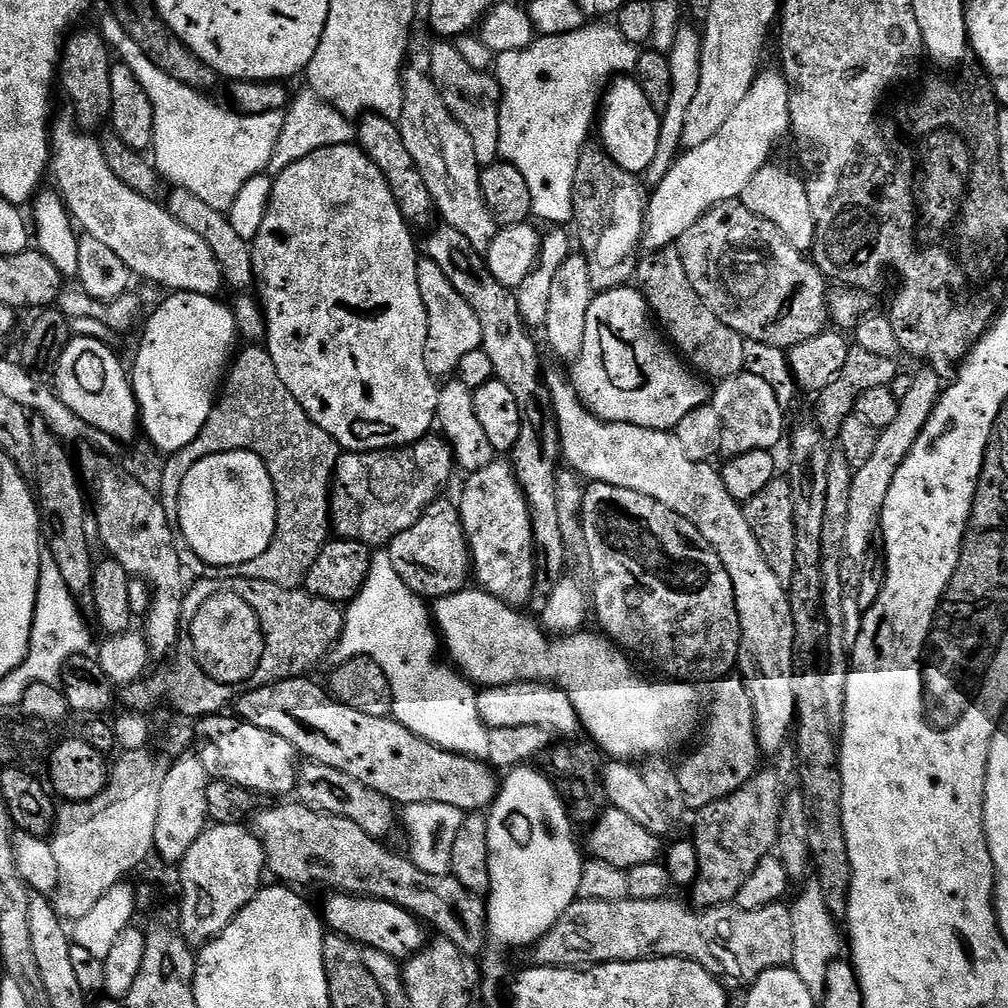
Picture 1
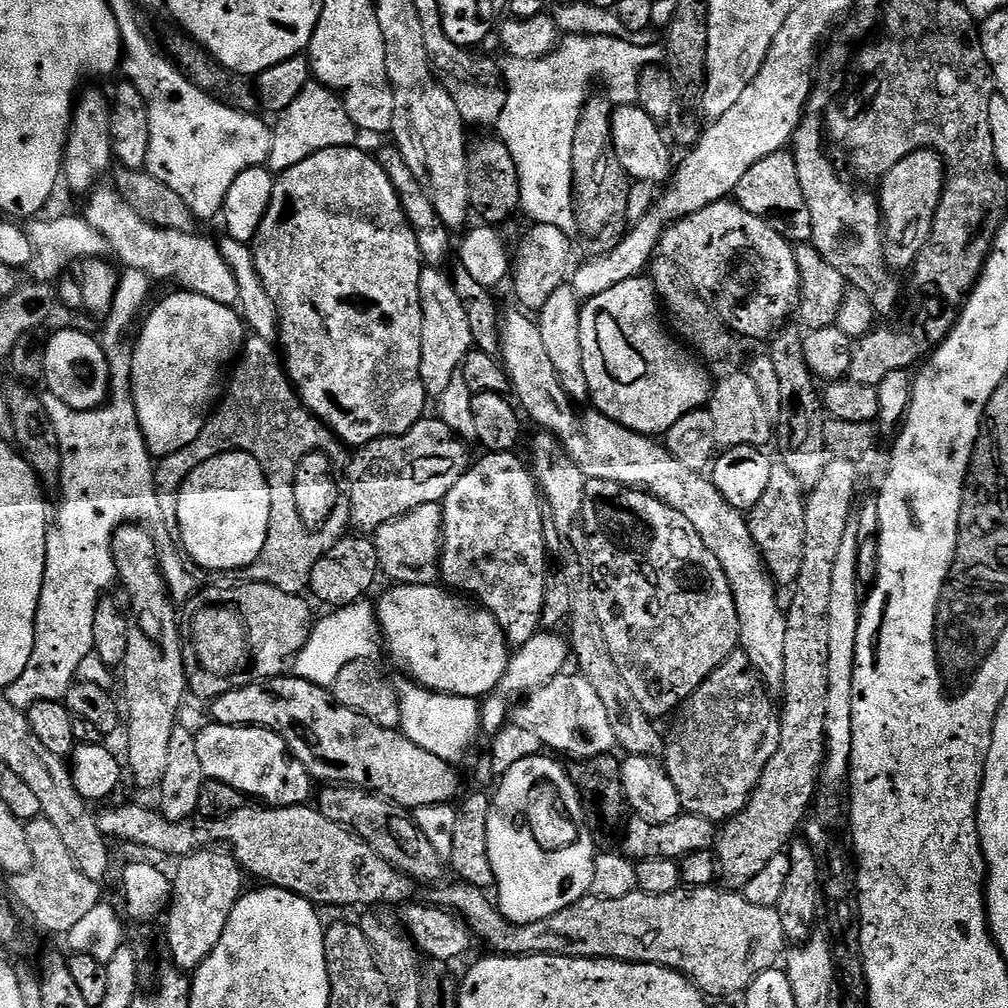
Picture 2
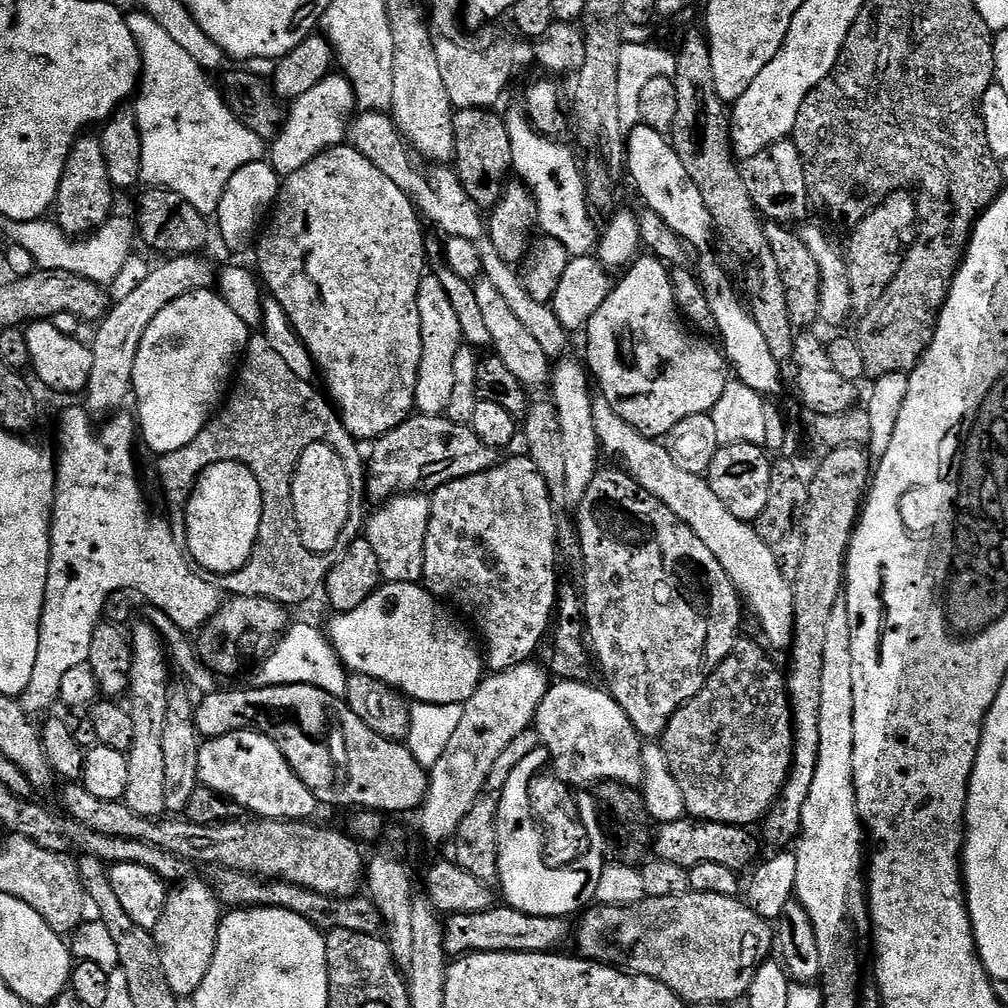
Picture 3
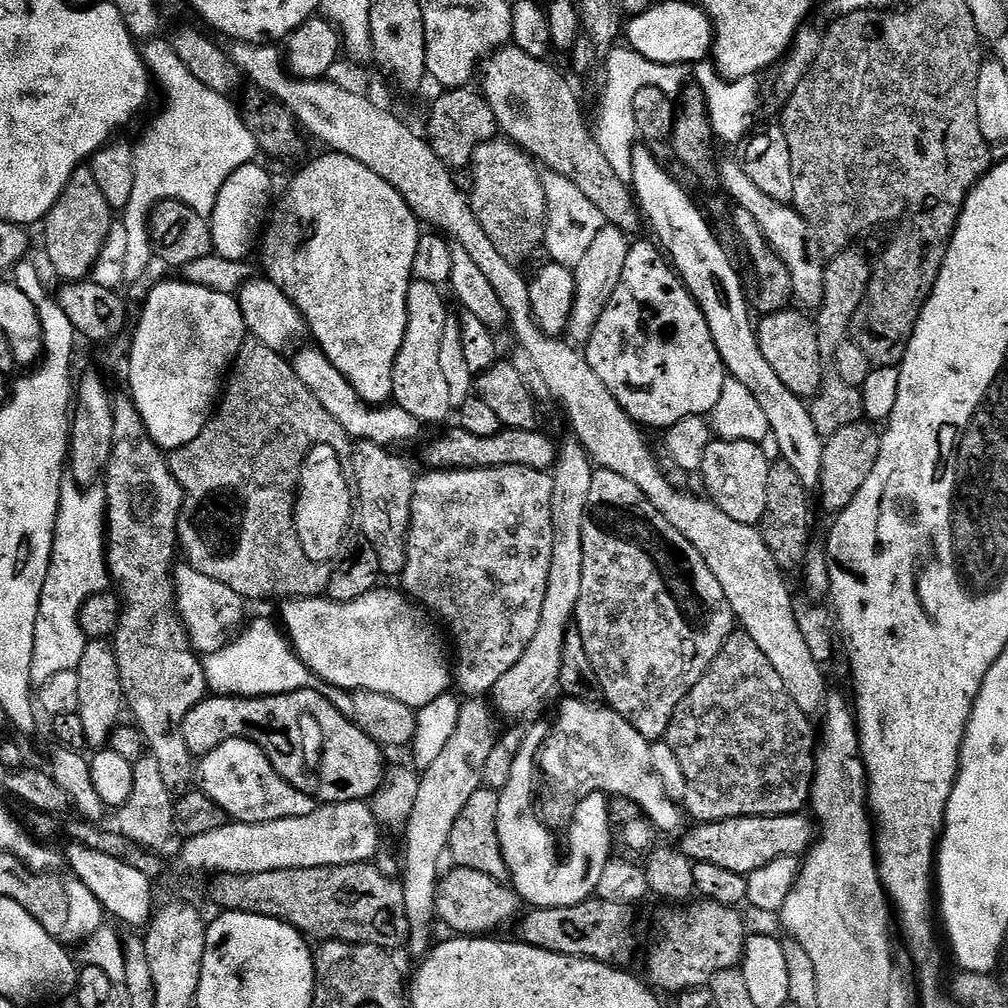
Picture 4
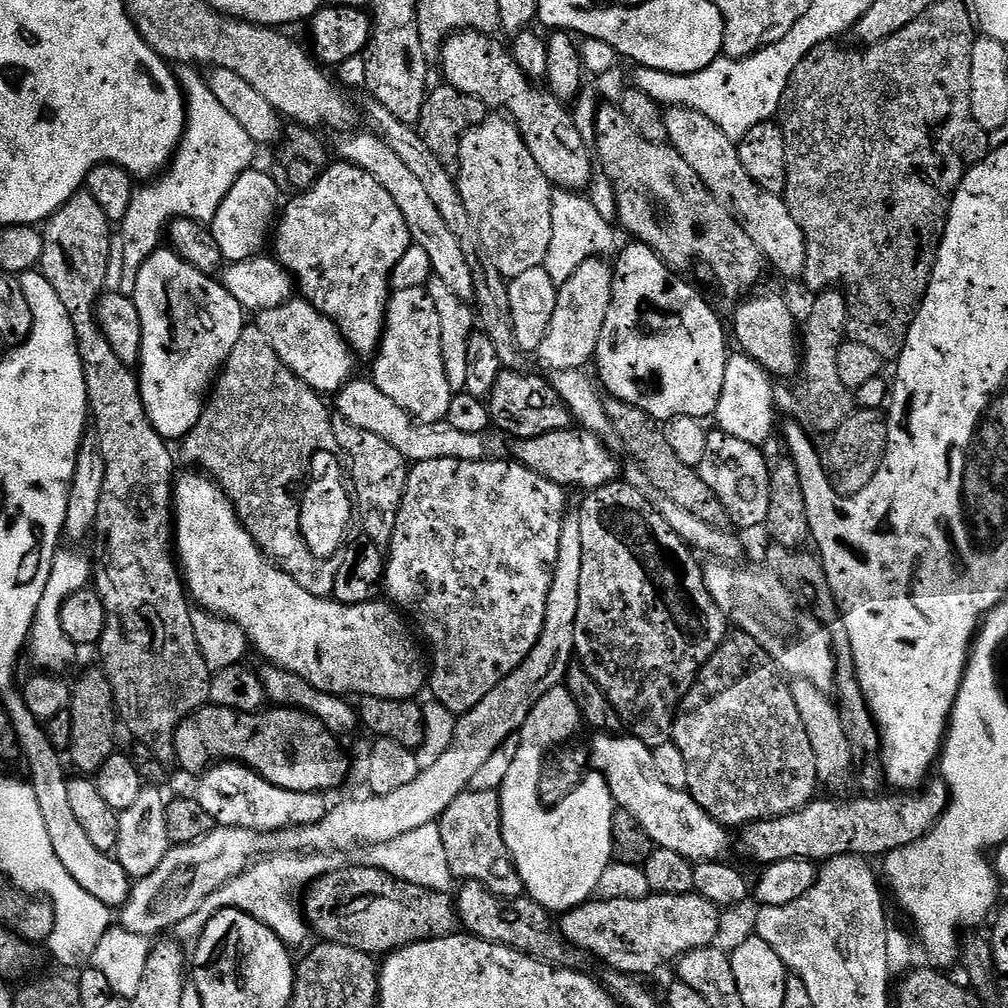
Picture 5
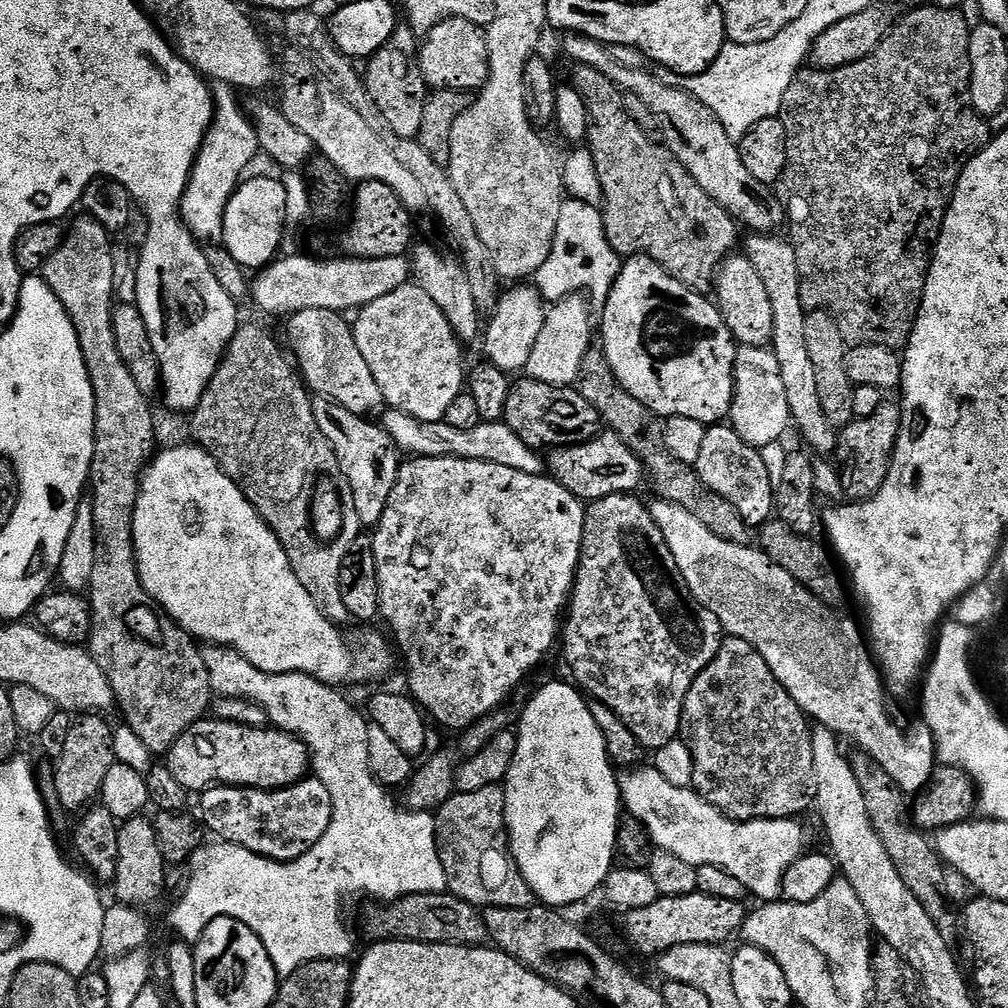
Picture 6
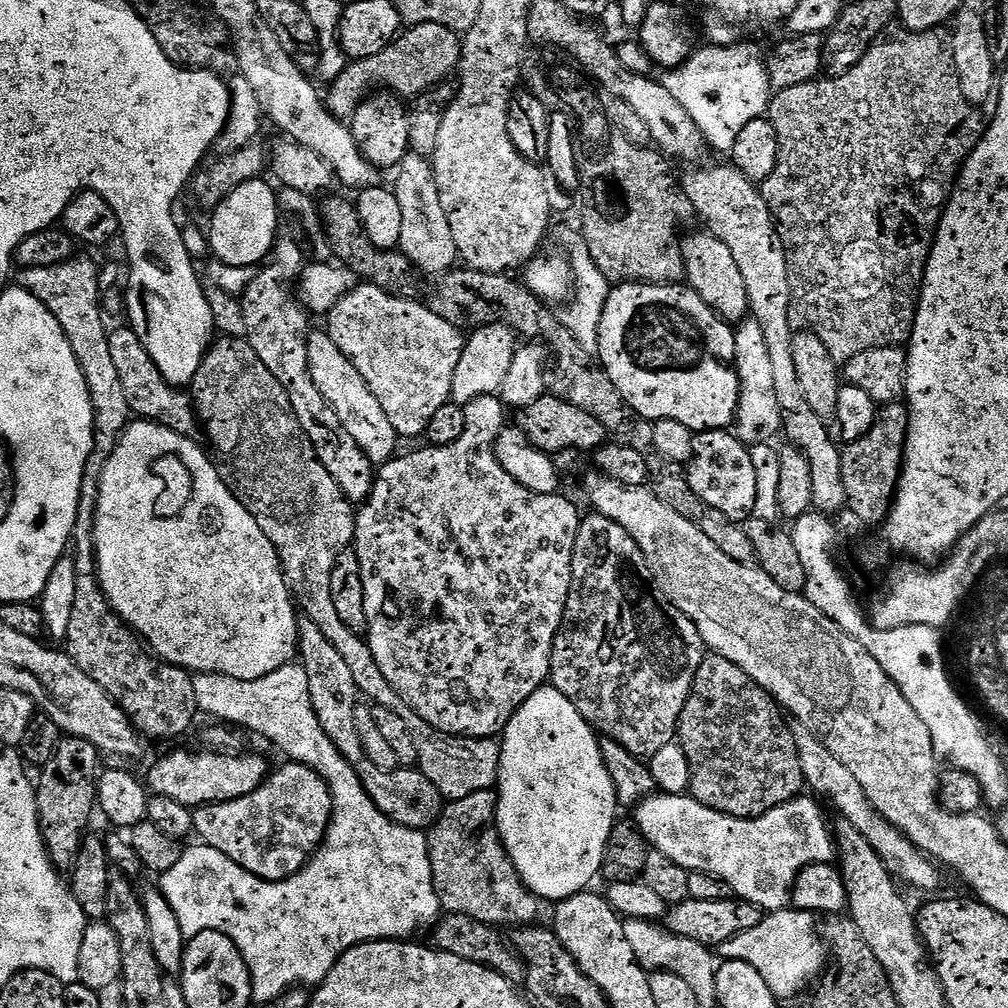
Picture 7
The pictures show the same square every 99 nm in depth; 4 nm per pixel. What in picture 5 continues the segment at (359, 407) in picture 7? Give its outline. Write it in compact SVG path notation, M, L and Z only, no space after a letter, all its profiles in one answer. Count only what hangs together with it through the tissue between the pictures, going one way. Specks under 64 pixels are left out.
M294 298L280 307L257 313L254 324L270 340L274 352L283 364L317 392L337 393L353 377L356 358L345 342L340 328L308 301Z

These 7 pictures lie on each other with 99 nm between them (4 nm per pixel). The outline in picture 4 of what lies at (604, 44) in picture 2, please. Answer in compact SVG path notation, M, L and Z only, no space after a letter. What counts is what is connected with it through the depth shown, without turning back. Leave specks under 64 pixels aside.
M545 171L542 176L544 182L544 193L546 194L546 210L548 211L548 221L544 231L543 251L548 251L547 259L554 264L561 264L570 269L575 269L578 262L582 262L582 257L586 255L586 249L594 246L594 238L606 226L606 221L602 210L574 186L568 178L562 178L562 174Z

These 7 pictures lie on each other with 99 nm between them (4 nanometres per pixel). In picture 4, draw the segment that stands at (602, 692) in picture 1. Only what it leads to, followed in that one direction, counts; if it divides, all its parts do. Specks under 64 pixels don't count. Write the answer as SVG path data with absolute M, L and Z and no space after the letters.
M377 587L375 592L345 604L327 598L289 599L283 605L283 631L296 656L325 685L342 688L352 694L373 692L388 695L413 710L426 708L454 684L450 652L444 649L445 637L439 627L436 629L432 625L433 617L421 605L409 599L403 591L395 592L392 588L384 587Z

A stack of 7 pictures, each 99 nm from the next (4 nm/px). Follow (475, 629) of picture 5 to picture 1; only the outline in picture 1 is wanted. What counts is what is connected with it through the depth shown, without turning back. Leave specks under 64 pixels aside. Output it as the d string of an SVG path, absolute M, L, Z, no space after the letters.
M493 459L491 464L467 477L464 493L458 499L460 524L472 553L475 583L502 602L524 606L532 599L536 569L532 519L511 463L503 464L500 460L503 459Z

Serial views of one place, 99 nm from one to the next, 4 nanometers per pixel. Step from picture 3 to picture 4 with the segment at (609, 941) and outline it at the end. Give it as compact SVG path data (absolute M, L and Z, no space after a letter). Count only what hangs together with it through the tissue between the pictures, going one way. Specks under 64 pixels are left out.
M701 899L700 904L694 903L677 907L680 908L677 912L660 920L660 929L648 948L647 979L657 989L665 988L668 992L679 994L711 985L719 972L736 968L744 959L746 931L744 920L738 914L740 912L735 907L707 899Z

